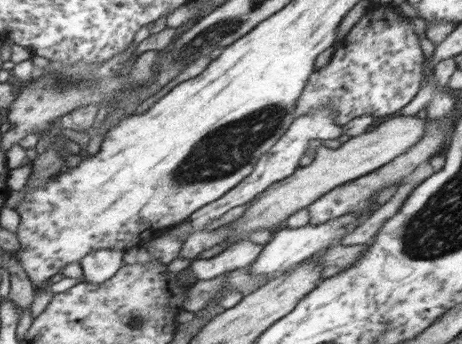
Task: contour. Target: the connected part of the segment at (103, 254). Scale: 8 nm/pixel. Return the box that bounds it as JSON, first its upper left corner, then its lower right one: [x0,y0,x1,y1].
[81,249,125,285]

